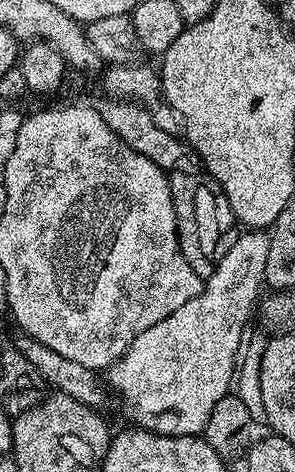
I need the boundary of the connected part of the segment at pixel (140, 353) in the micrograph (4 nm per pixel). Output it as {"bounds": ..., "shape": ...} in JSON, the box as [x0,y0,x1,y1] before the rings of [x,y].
{"bounds":[108,231,270,437],"shape":[[[242,231],[242,234],[225,249],[217,258],[214,274],[205,278],[202,292],[198,293],[192,299],[188,299],[188,303],[184,303],[184,307],[172,311],[172,315],[168,315],[168,319],[160,319],[160,323],[155,323],[153,327],[148,327],[148,331],[144,331],[140,335],[136,335],[136,339],[132,339],[132,343],[128,347],[128,351],[124,351],[124,355],[115,365],[110,366],[108,370],[108,385],[111,390],[114,389],[122,396],[122,401],[128,408],[134,412],[133,424],[139,429],[146,429],[149,433],[159,433],[165,437],[188,437],[198,435],[205,430],[208,423],[208,415],[212,415],[212,407],[216,407],[216,403],[220,403],[220,399],[224,399],[231,392],[230,384],[234,381],[234,364],[238,361],[238,348],[242,345],[242,336],[246,333],[246,324],[250,321],[250,316],[255,315],[256,306],[259,304],[260,296],[258,292],[264,289],[264,278],[266,275],[266,264],[268,263],[268,247],[270,246],[270,234],[266,231]]]}

